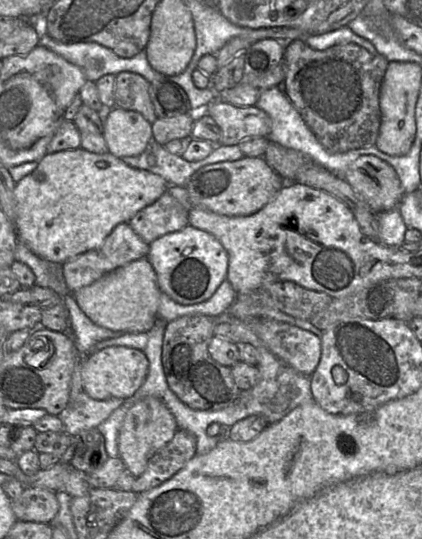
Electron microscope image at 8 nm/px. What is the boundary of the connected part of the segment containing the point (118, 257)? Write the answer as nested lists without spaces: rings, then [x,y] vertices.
[[[128,222],[118,224],[100,247],[79,254],[62,264],[64,279],[69,293],[74,293],[80,288],[92,284],[104,274],[118,267],[124,266],[140,258],[146,258],[148,251],[149,244],[134,232]]]

